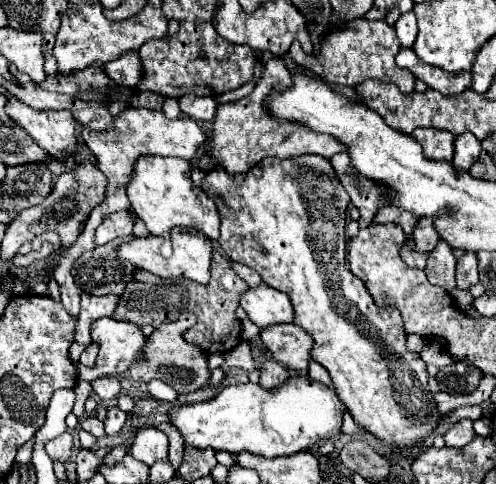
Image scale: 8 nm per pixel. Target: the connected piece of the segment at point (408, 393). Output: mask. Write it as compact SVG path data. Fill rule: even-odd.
M304 154L294 158L266 158L266 166L256 164L242 176L230 176L224 168L214 168L208 176L210 186L218 188L222 196L222 234L218 244L224 254L240 264L254 268L262 282L270 288L286 292L294 312L296 324L312 338L312 360L322 364L336 388L346 410L354 422L376 436L390 452L404 452L418 448L424 438L432 436L442 420L434 394L428 388L426 362L418 354L406 350L406 334L396 308L378 308L368 296L364 284L346 266L346 210L350 204L348 192L342 188L328 158L318 154ZM328 264L334 264L334 286L330 284Z

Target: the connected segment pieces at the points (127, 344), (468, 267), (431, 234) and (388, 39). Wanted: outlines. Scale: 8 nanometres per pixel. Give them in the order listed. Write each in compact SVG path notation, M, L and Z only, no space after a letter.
M98 318L90 326L90 336L92 342L98 344L100 352L96 358L96 368L78 366L78 378L82 380L96 380L126 372L142 352L146 340L136 324L116 322L112 318Z
M466 252L456 266L456 280L460 290L468 290L470 286L478 284L478 260L474 252Z
M444 208L444 210L440 210L436 216L422 218L422 220L418 222L418 226L416 226L414 234L412 234L414 240L416 240L416 250L418 250L418 252L430 252L430 250L436 248L440 236L438 236L438 232L434 230L434 220L440 218L440 216L444 216L446 212L448 212L448 210Z
M356 20L356 24L348 24L348 28L332 30L320 48L318 56L308 56L298 44L292 44L290 58L318 74L322 80L328 80L332 84L344 84L344 86L356 86L368 78L394 82L402 94L410 94L414 90L414 74L408 70L402 70L396 66L394 58L400 50L400 40L396 36L394 26L384 24L382 20Z

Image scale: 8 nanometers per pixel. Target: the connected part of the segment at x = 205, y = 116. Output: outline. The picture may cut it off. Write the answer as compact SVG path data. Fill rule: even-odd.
M182 96L178 100L178 104L180 104L180 112L184 116L194 118L194 120L212 120L214 114L216 114L216 108L218 108L216 100L208 98L208 96L202 96L202 98L198 98L198 96Z

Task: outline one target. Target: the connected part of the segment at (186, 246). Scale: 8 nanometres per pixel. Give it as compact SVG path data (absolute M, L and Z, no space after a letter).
M176 228L176 232L172 232L172 240L160 240L160 236L150 236L150 238L136 236L132 242L122 244L118 250L122 260L134 262L136 266L152 272L154 276L188 278L188 280L194 280L194 282L204 284L204 286L210 282L212 252L214 252L212 240L208 240L204 234L200 234L196 230L186 232L184 228Z

